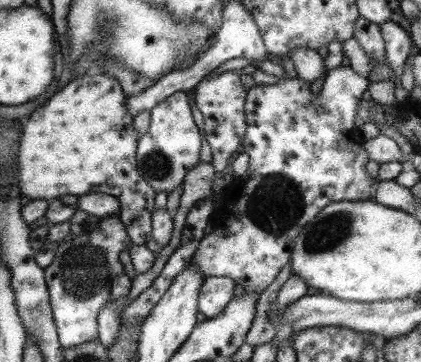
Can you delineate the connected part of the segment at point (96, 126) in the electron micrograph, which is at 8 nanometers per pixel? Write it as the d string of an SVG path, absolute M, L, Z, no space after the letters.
M97 70L72 79L45 107L29 115L27 133L21 133L19 153L16 153L20 195L46 201L59 195L109 195L120 205L118 218L130 243L145 244L152 239L151 214L156 193L137 174L138 139L117 80Z

